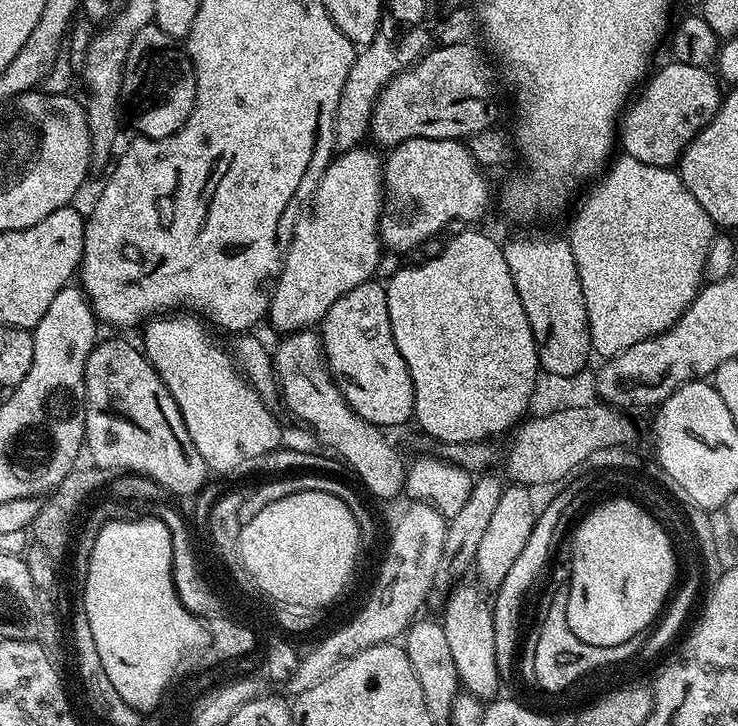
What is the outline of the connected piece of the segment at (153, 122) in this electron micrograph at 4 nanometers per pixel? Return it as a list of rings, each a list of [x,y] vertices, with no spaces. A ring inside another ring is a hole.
[[[175,46],[158,48],[140,63],[135,73],[134,90],[126,100],[127,123],[132,123],[137,137],[157,140],[174,134],[190,118],[196,101],[196,71],[187,51]]]

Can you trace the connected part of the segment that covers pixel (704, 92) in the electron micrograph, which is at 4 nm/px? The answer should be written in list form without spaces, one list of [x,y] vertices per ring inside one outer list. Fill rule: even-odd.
[[[667,63],[649,75],[618,121],[618,144],[623,155],[659,168],[679,165],[688,143],[718,114],[722,99],[722,88],[720,92],[717,77],[712,77],[708,68]]]

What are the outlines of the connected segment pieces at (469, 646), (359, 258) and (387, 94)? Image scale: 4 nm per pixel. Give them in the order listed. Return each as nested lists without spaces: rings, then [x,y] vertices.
[[[457,583],[451,589],[453,592],[449,594],[448,601],[444,604],[442,623],[450,645],[450,655],[454,657],[454,666],[460,675],[461,685],[473,696],[488,702],[499,693],[496,691],[502,687],[498,666],[495,664],[492,610],[489,601],[484,601],[485,593],[475,583],[459,584]]]
[[[357,146],[349,152],[333,155],[306,206],[300,210],[292,231],[292,241],[284,255],[284,265],[280,267],[280,276],[272,289],[272,301],[266,317],[267,323],[272,323],[280,334],[303,332],[319,325],[342,294],[350,294],[354,286],[362,286],[377,275],[376,267],[380,264],[382,253],[380,209],[384,206],[384,173],[381,153],[371,150],[376,151],[368,146]]]
[[[465,42],[433,46],[412,67],[399,72],[372,105],[368,126],[371,143],[391,150],[410,138],[464,142],[474,134],[489,131],[496,116],[492,105],[496,100],[496,76],[488,65],[489,57],[474,45]]]

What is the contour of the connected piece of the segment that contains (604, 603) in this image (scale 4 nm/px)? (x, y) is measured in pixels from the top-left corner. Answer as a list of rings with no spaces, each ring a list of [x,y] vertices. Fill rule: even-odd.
[[[631,498],[608,500],[605,504],[598,505],[577,526],[576,533],[572,536],[573,584],[567,586],[566,593],[573,597],[573,625],[581,632],[582,639],[594,642],[624,640],[629,630],[635,637],[639,637],[642,630],[647,629],[661,615],[677,576],[678,561],[673,551],[672,537],[664,531],[659,521]],[[636,544],[648,544],[648,560],[632,556]]]

